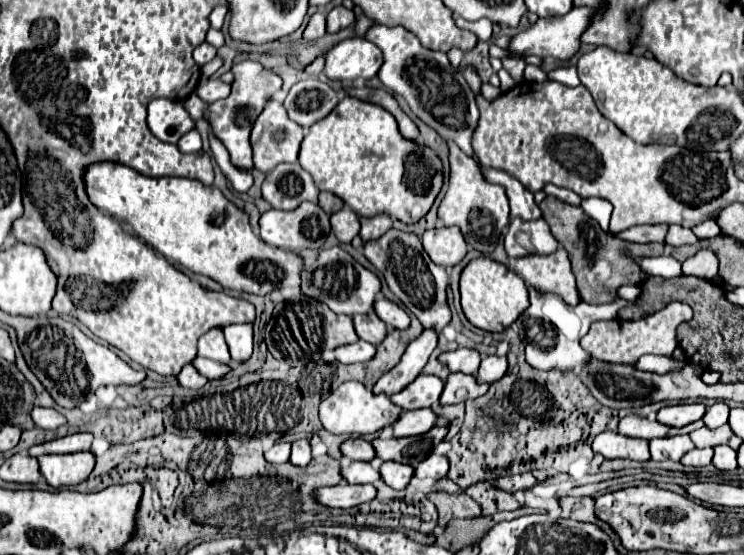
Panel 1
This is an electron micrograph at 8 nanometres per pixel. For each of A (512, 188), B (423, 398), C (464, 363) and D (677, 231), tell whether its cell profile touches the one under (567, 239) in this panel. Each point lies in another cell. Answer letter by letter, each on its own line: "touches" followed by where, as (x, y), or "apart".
A: touches (539, 210)
B: apart
C: apart
D: touches (670, 245)

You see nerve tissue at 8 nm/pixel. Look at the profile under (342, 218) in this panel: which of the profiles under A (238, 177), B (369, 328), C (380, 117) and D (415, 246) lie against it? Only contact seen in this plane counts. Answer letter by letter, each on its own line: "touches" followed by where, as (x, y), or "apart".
A: apart
B: apart
C: touches (353, 210)
D: touches (359, 225)

